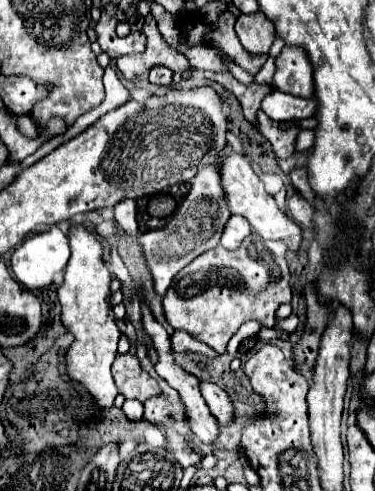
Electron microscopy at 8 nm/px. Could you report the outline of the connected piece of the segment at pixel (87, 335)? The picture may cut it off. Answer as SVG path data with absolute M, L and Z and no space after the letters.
M71 226L67 238L71 248L71 258L65 268L63 284L57 288L57 296L61 302L61 320L75 336L73 344L65 354L67 374L73 380L81 382L93 394L97 406L107 410L113 406L113 400L117 396L117 386L111 376L111 364L117 356L117 342L121 336L109 300L111 276L103 260L103 246L93 232L89 232L85 226Z

